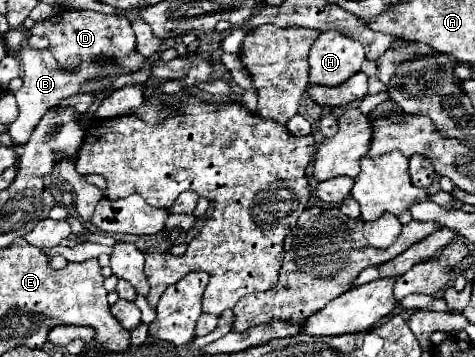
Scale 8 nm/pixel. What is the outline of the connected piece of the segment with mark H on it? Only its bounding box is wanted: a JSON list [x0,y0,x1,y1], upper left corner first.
[310,30,364,86]

